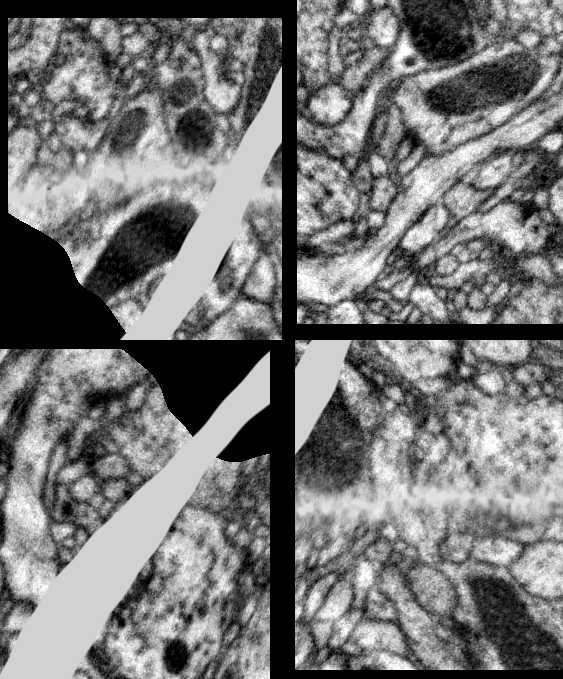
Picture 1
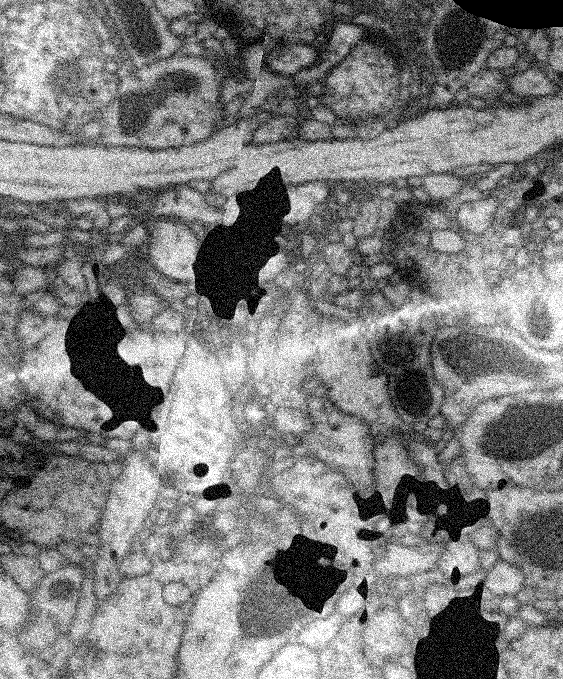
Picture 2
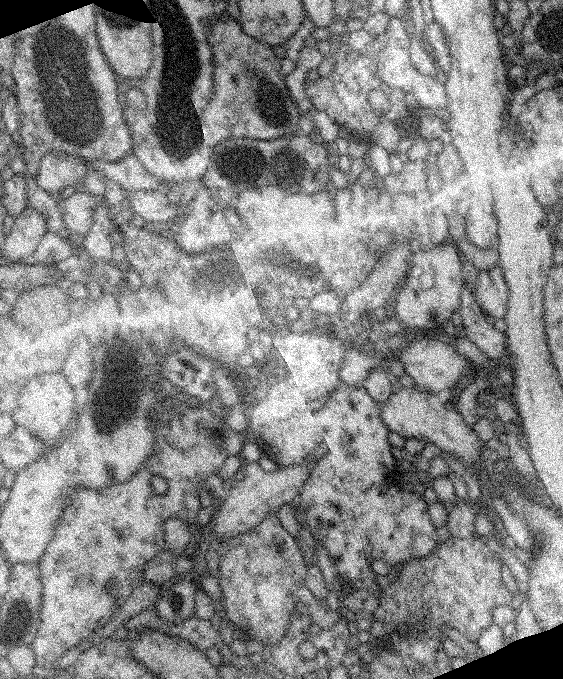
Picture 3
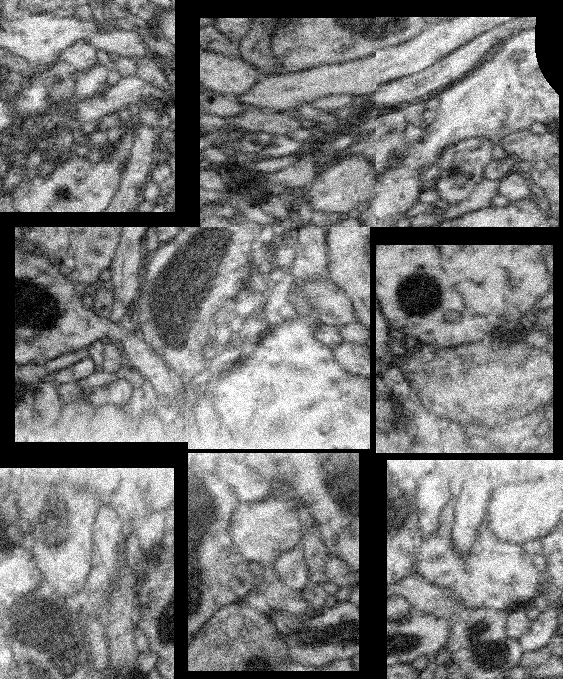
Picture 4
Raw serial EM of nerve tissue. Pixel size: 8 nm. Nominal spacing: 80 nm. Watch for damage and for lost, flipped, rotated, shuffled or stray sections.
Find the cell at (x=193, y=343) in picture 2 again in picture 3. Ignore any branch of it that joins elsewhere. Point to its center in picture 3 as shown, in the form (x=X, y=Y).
(x=358, y=364)

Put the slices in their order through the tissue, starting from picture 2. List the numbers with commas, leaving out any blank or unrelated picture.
2, 3, 1, 4

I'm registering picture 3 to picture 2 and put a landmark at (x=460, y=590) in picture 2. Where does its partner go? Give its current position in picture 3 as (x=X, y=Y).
(x=54, y=219)

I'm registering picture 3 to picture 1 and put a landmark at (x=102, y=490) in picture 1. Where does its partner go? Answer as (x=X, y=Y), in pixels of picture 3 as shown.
(x=441, y=510)

